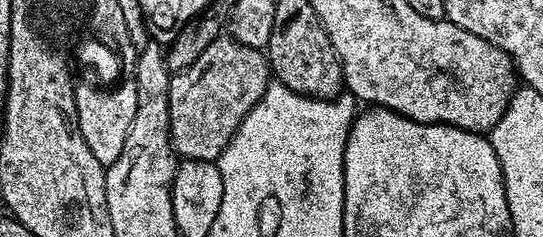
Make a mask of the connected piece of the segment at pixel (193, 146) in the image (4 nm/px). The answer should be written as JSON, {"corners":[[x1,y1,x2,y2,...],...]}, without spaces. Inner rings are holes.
{"corners":[[221,36,215,38,190,64,188,70,182,70,171,75,169,108,170,108,170,130,169,136,172,139,172,147,181,159,202,160,203,162,216,162,220,153,230,144,234,132,242,124,242,120,262,100,266,88,270,85,270,67,263,49,255,50,240,44,232,37]]}

